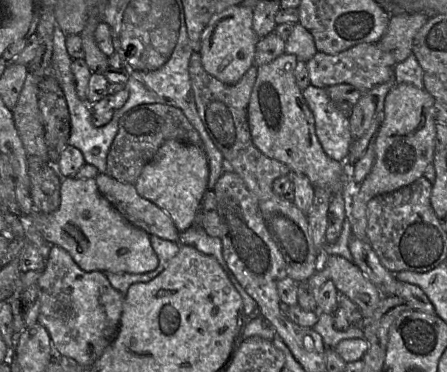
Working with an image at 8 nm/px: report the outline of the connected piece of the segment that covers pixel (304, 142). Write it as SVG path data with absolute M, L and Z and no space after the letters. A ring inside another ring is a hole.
M284 53L257 68L247 110L252 141L265 156L286 164L291 173L306 175L314 187L328 189L332 195L342 194L348 183L346 164L328 157L318 140L314 115L296 83L298 60Z

